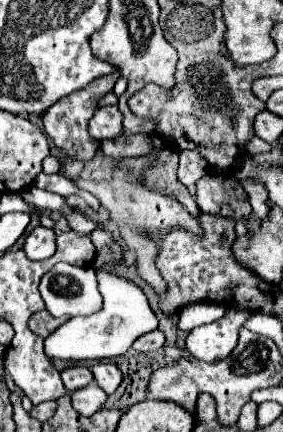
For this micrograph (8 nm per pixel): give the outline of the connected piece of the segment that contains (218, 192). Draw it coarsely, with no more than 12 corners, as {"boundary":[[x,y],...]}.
{"boundary":[[204,175],[196,203],[204,213],[246,219],[260,227],[238,182]]}

